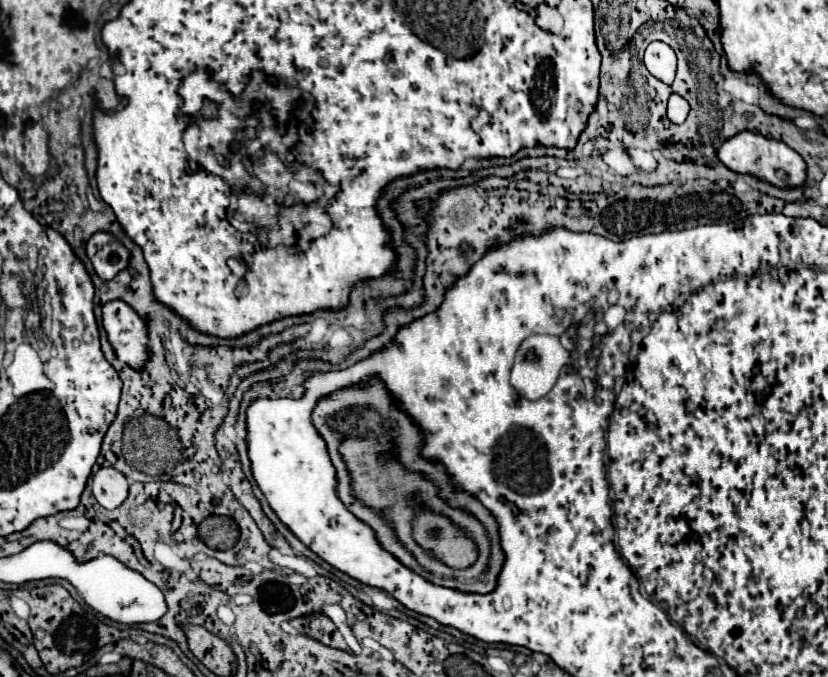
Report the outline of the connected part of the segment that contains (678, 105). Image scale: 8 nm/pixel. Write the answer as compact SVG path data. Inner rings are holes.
M670 94L668 98L668 120L674 124L682 124L690 112L690 104L680 94Z

